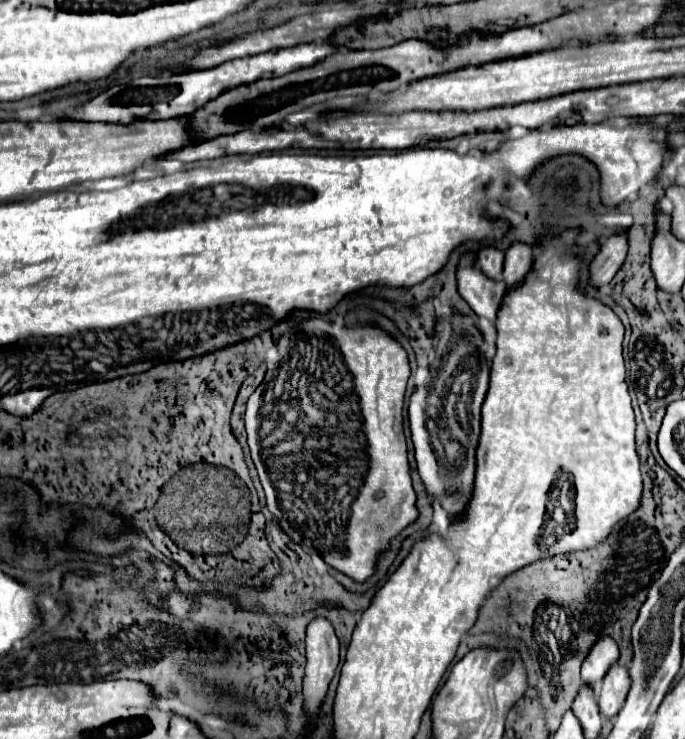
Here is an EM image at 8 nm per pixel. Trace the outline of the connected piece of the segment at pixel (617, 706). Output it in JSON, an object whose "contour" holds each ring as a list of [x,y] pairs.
{"contour":[[[613,662],[611,670],[607,670],[607,674],[603,678],[601,692],[599,692],[599,710],[605,718],[617,716],[617,712],[621,710],[621,706],[627,698],[629,688],[631,688],[629,670],[625,666],[621,666],[619,662]]]}

